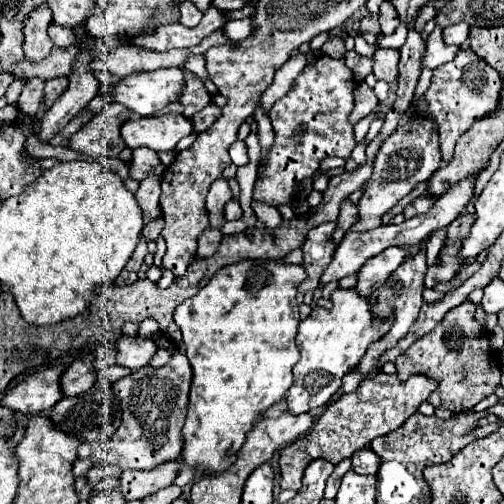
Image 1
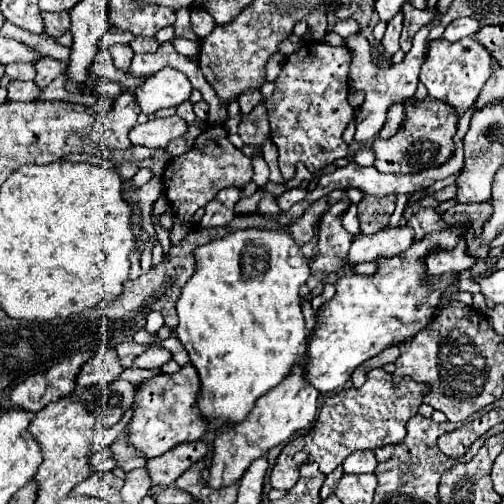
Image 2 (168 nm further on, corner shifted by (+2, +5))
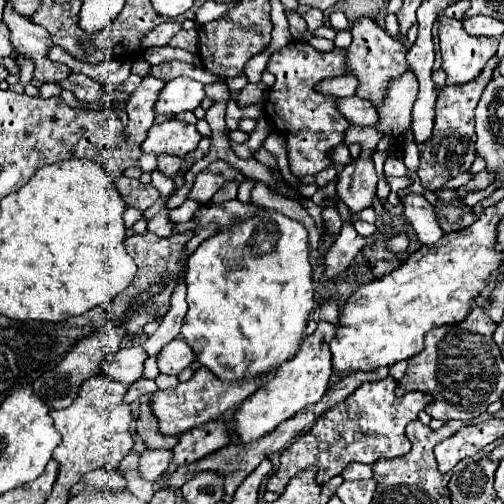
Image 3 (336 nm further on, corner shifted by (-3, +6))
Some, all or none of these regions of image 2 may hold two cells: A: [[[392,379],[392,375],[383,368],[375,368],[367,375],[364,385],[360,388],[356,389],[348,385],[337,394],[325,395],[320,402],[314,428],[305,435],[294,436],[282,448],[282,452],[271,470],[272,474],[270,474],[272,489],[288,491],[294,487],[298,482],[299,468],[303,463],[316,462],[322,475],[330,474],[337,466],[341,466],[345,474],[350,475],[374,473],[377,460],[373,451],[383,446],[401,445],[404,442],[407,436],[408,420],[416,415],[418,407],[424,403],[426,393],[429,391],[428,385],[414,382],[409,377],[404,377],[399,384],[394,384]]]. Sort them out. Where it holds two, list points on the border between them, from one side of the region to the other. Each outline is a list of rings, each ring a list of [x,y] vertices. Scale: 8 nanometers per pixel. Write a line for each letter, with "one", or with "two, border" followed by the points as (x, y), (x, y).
A: two, border (372, 451), (370, 449), (356, 450), (350, 453), (341, 465)

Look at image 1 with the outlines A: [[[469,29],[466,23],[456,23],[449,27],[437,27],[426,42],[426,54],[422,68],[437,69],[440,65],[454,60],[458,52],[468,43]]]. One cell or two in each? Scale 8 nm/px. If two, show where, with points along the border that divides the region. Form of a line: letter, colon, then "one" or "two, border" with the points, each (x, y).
A: two, border (443, 28), (441, 32), (442, 39), (448, 44), (458, 44), (461, 47)

